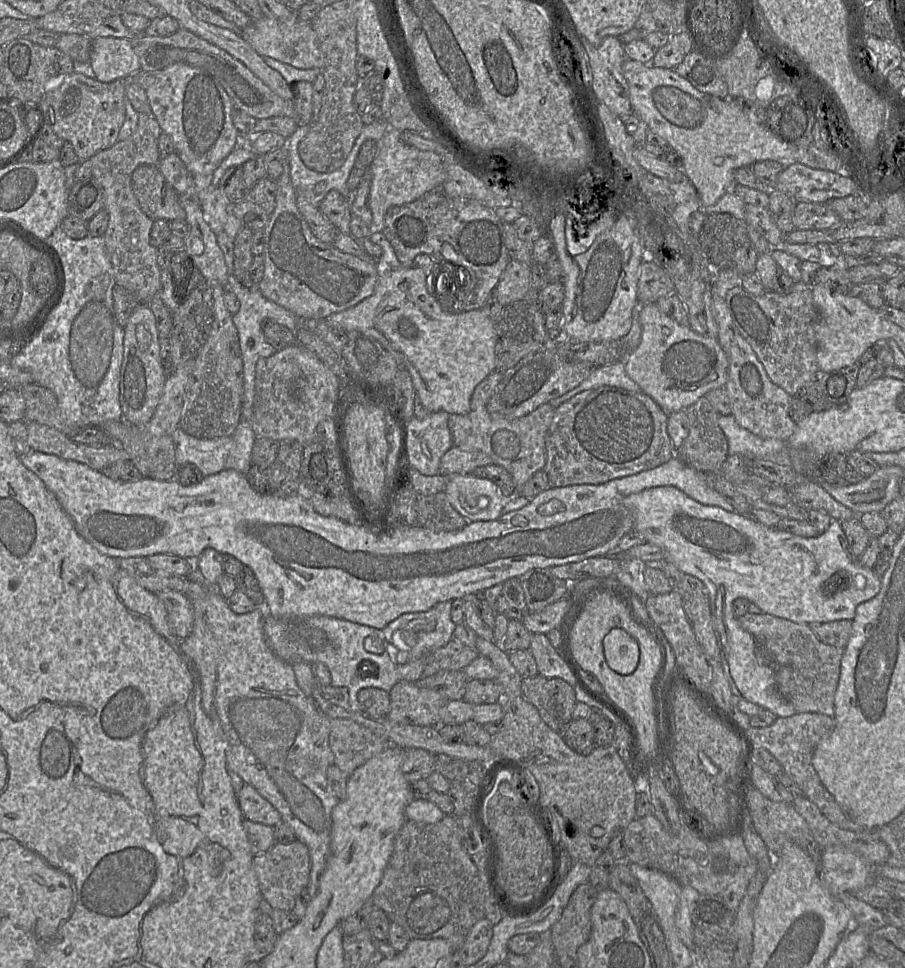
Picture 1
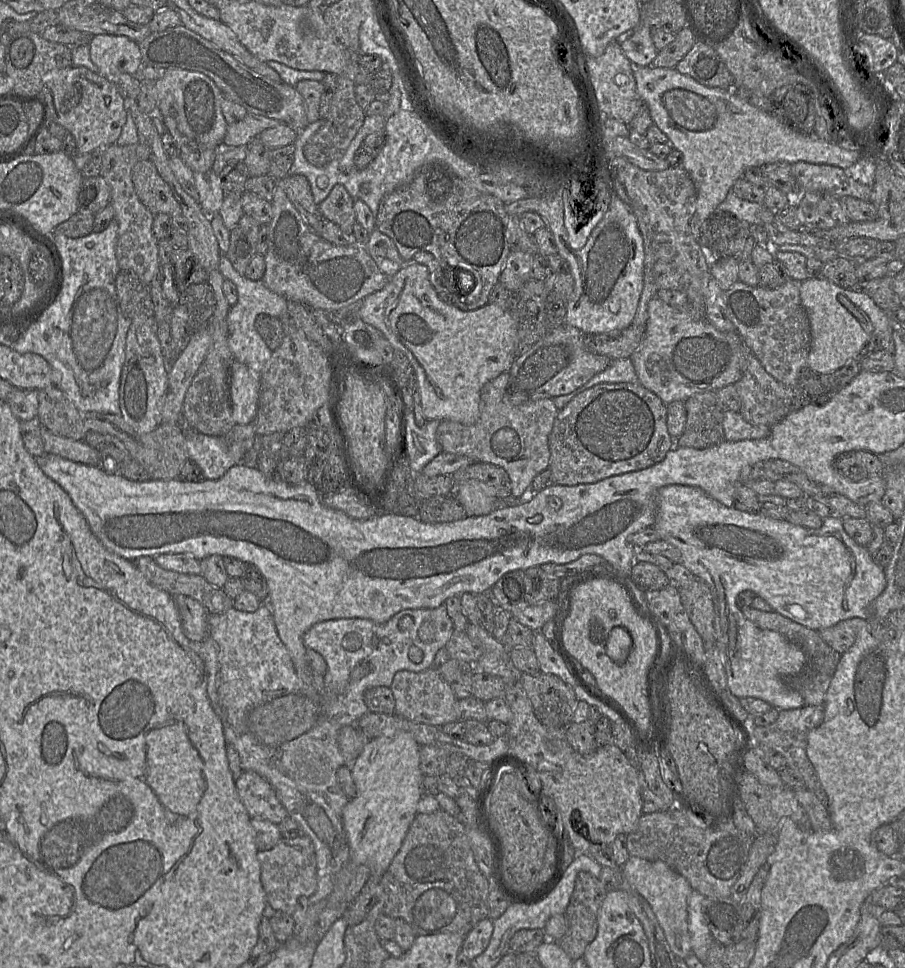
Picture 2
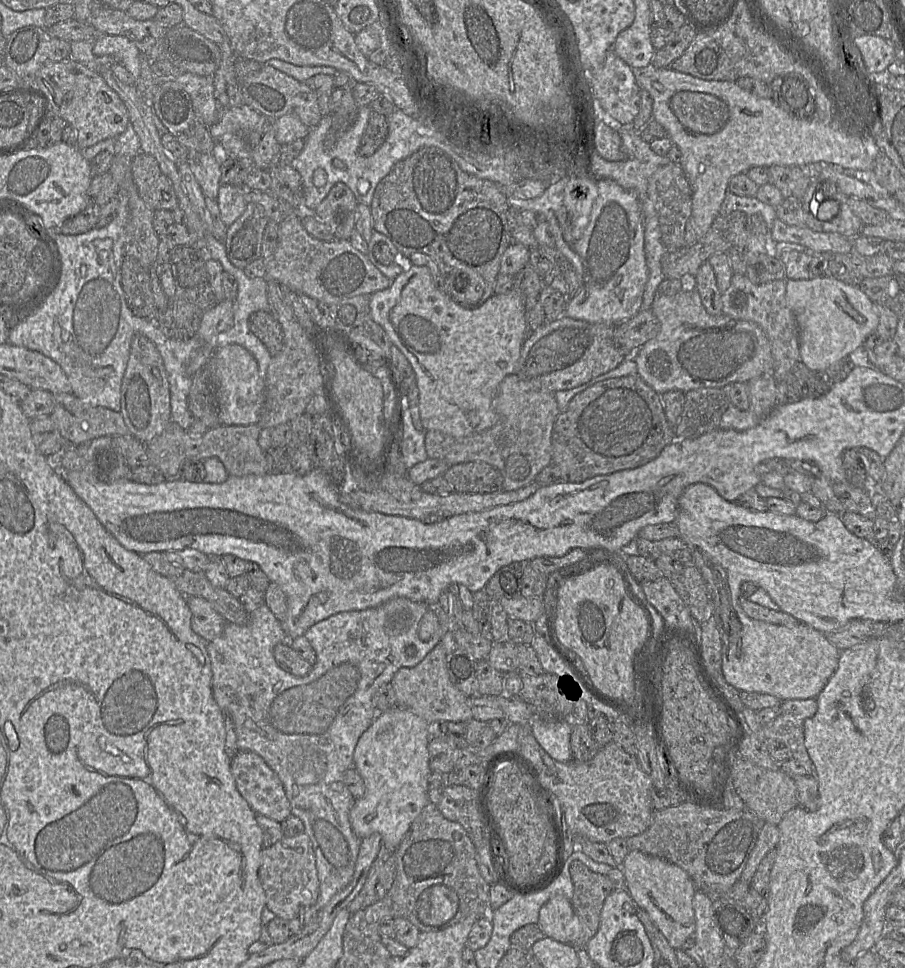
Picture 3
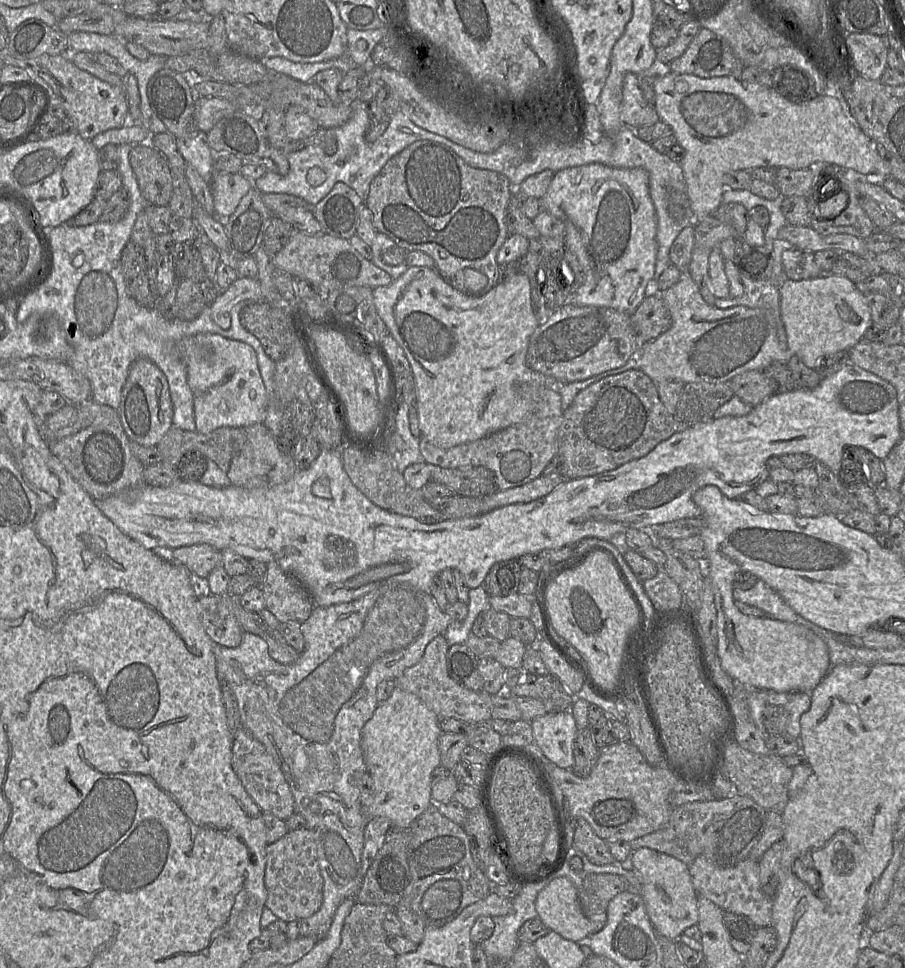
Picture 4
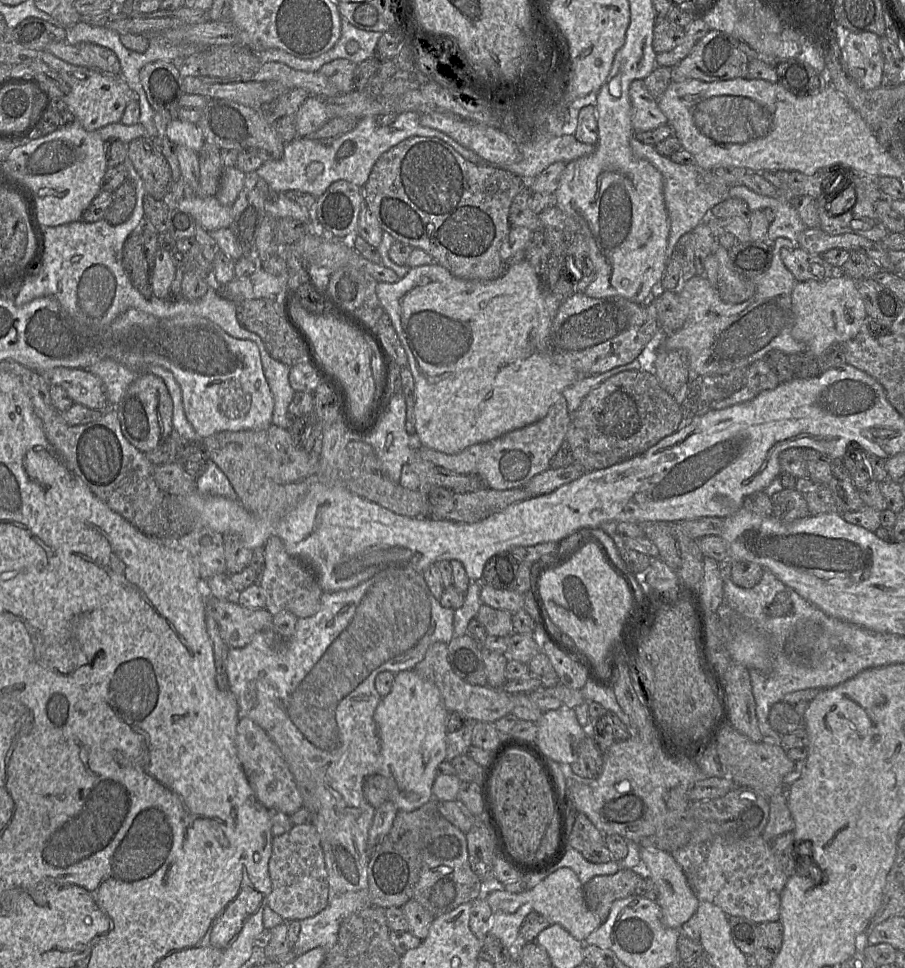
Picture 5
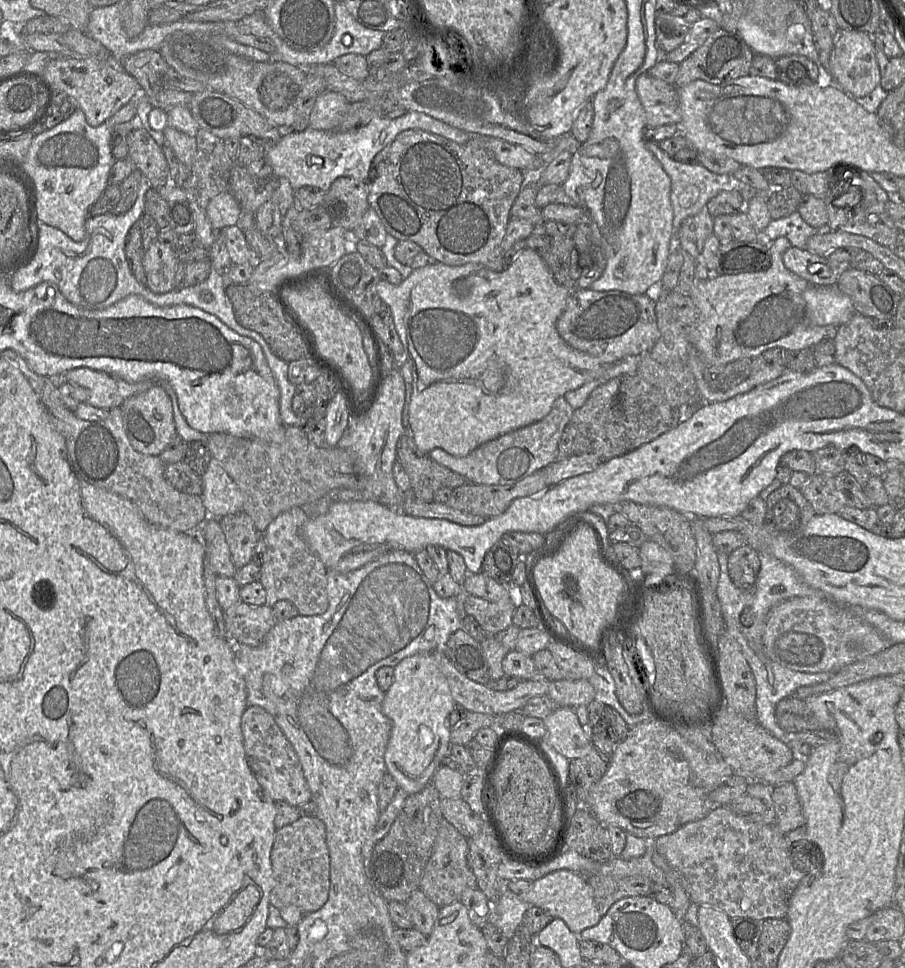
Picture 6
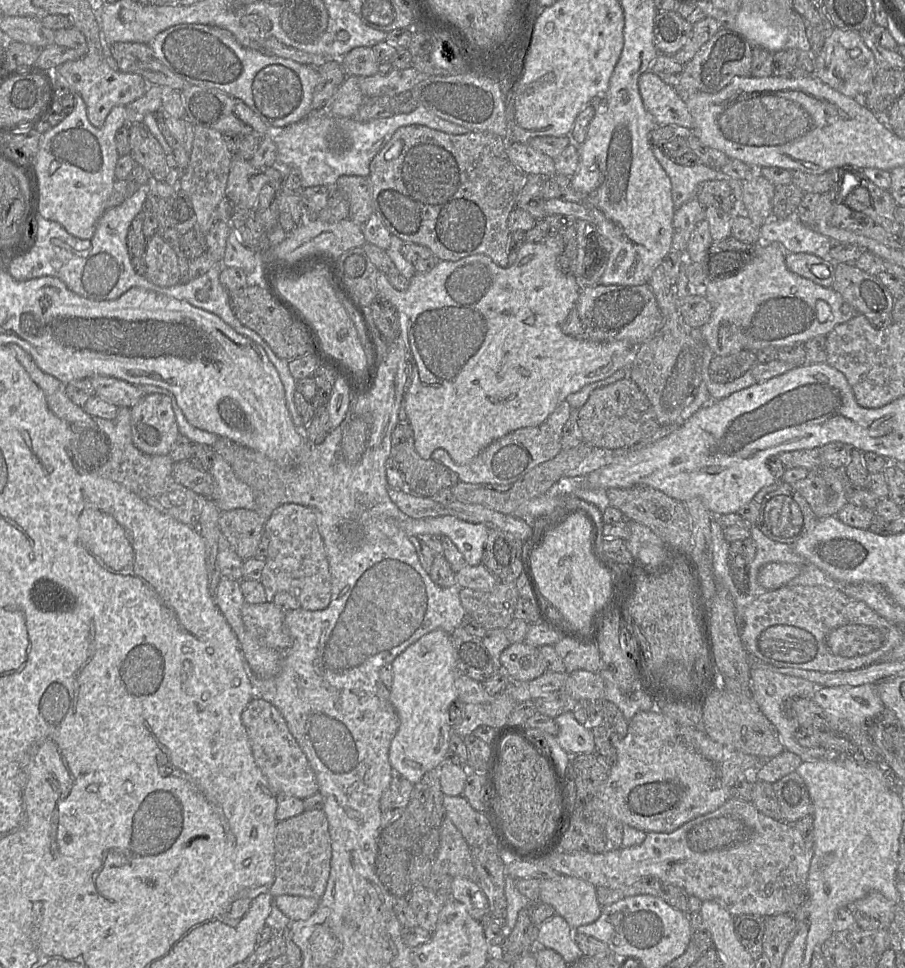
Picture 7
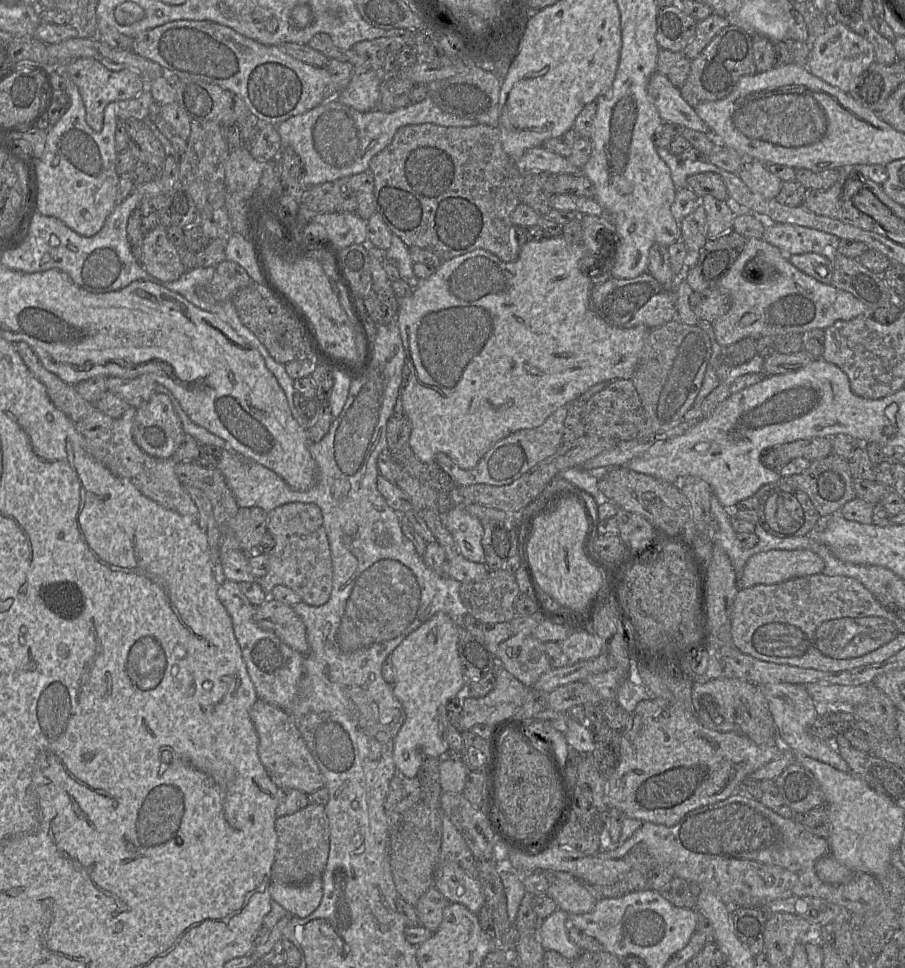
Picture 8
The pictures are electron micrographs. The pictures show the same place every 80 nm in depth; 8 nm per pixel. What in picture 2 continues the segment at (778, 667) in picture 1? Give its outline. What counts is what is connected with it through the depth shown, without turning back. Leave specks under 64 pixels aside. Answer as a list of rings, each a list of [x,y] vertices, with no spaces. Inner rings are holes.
[[[751,606],[745,607],[741,611],[748,620],[752,621],[759,628],[776,631],[802,648],[806,655],[806,666],[799,674],[788,680],[788,685],[802,696],[805,705],[824,705],[825,696],[840,661],[841,654],[822,640],[819,631],[794,622],[775,611],[761,611]]]

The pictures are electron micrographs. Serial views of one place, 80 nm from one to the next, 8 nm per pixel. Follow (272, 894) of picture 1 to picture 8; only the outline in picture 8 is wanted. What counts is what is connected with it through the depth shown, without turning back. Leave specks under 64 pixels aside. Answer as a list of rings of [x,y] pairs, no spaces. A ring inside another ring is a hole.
[[[308,804],[305,808],[275,821],[277,846],[271,882],[303,885],[321,877],[329,854],[329,821],[323,805]]]

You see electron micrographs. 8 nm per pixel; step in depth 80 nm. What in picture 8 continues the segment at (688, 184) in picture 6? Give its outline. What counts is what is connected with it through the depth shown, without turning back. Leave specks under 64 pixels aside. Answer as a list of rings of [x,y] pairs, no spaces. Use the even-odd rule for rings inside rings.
[[[656,147],[656,151],[661,159],[670,169],[671,179],[676,191],[687,187],[687,178],[694,174],[713,172],[723,174],[723,170],[709,161],[681,160],[677,155],[671,153],[668,148]]]

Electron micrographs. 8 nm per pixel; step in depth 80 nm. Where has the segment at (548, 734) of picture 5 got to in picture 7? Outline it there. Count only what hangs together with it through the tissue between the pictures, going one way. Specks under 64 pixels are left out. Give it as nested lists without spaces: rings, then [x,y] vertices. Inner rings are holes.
[[[573,711],[563,713],[554,720],[559,728],[556,736],[558,743],[571,757],[594,753],[595,742],[592,731],[578,723]]]

